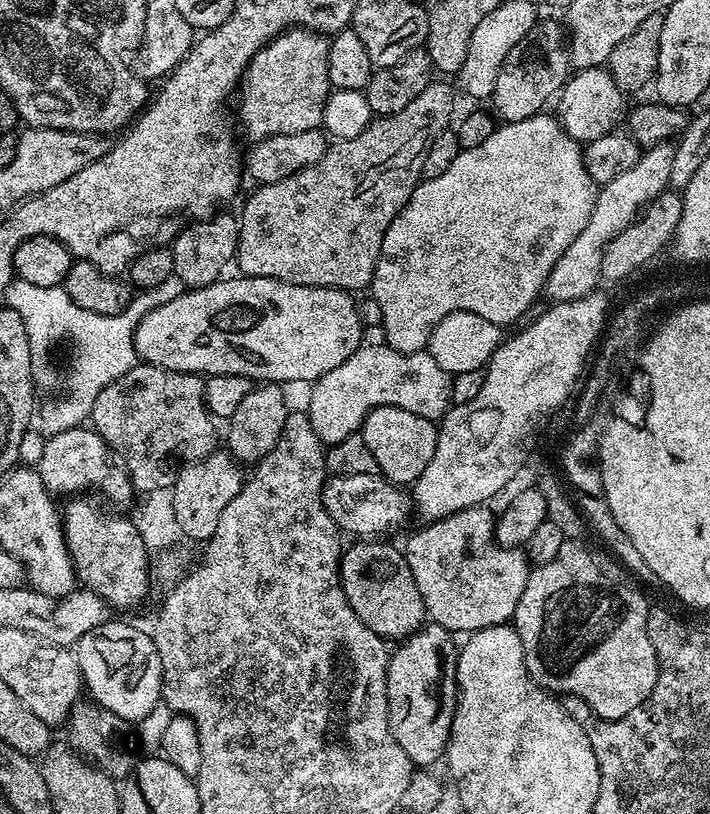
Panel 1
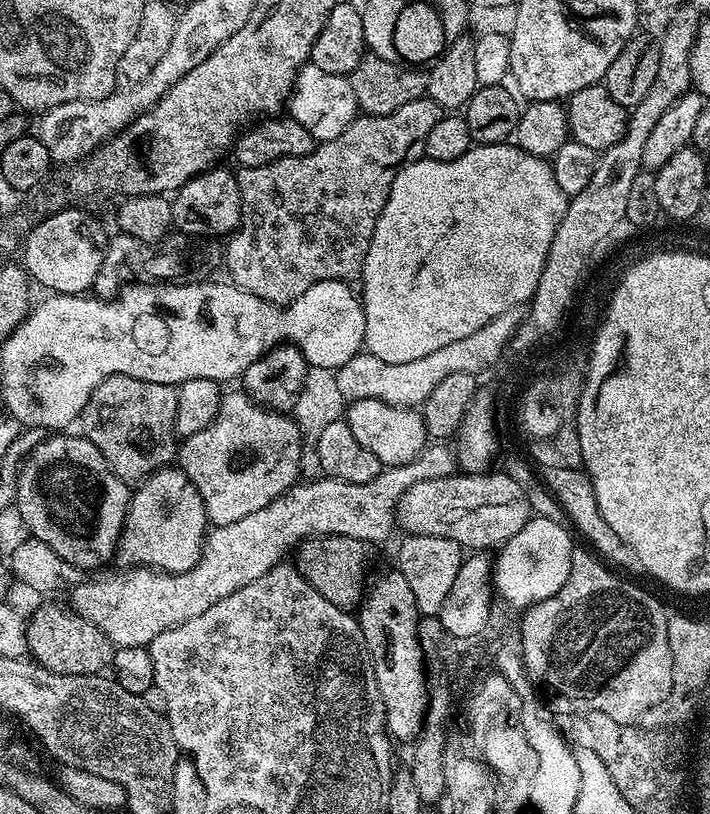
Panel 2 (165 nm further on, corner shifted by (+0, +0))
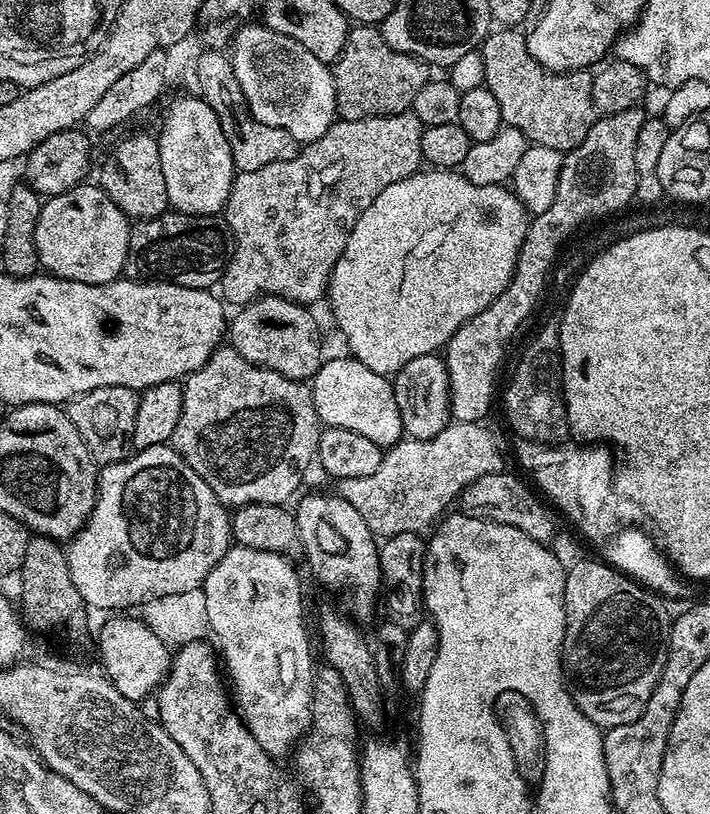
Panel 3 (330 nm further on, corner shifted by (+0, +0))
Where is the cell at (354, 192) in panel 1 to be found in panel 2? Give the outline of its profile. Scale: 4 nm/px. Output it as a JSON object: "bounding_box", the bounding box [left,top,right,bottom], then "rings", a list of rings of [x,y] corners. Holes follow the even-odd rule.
{"bounding_box":[226,94,446,306],"rings":[[[425,94],[419,96],[414,102],[406,102],[406,106],[401,106],[399,110],[394,110],[394,114],[382,114],[381,116],[357,115],[356,119],[350,122],[350,126],[346,126],[346,130],[342,130],[342,134],[338,134],[338,138],[330,138],[317,143],[312,152],[305,156],[287,156],[286,158],[278,158],[266,166],[240,168],[236,172],[236,181],[242,198],[242,214],[240,215],[240,225],[236,227],[236,231],[231,233],[226,240],[227,279],[235,284],[236,287],[242,289],[243,292],[249,292],[266,302],[281,306],[294,302],[294,298],[306,294],[306,290],[310,290],[310,286],[314,286],[320,280],[355,281],[359,277],[361,270],[364,269],[366,250],[370,250],[370,242],[374,238],[376,219],[382,214],[382,210],[386,206],[386,198],[394,178],[400,173],[400,169],[405,164],[411,164],[412,161],[419,160],[424,156],[426,134],[430,134],[430,129],[434,126],[434,122],[441,120],[444,115],[446,115],[445,109],[441,108],[438,102],[434,102]]]}

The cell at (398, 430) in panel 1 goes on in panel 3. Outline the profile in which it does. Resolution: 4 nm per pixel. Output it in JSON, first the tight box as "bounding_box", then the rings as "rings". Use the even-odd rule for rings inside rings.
{"bounding_box":[310,358,404,449],"rings":[[[355,358],[348,360],[325,359],[310,381],[314,410],[321,425],[342,430],[354,430],[370,442],[378,442],[382,449],[389,449],[404,436],[402,414],[398,414],[398,402],[394,398],[392,380],[382,374],[374,374],[370,366]]]}

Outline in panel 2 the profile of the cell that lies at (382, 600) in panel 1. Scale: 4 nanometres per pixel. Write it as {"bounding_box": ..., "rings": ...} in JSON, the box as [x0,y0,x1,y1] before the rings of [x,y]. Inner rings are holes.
{"bounding_box":[294,536,370,610],"rings":[[[309,536],[301,540],[295,549],[294,566],[302,574],[302,578],[306,582],[310,582],[310,586],[314,586],[314,590],[318,590],[318,594],[322,594],[322,598],[326,598],[326,602],[334,602],[334,606],[352,610],[359,605],[366,592],[366,584],[364,588],[364,559],[367,558],[368,551],[370,551],[370,545],[366,540],[349,536]]]}

